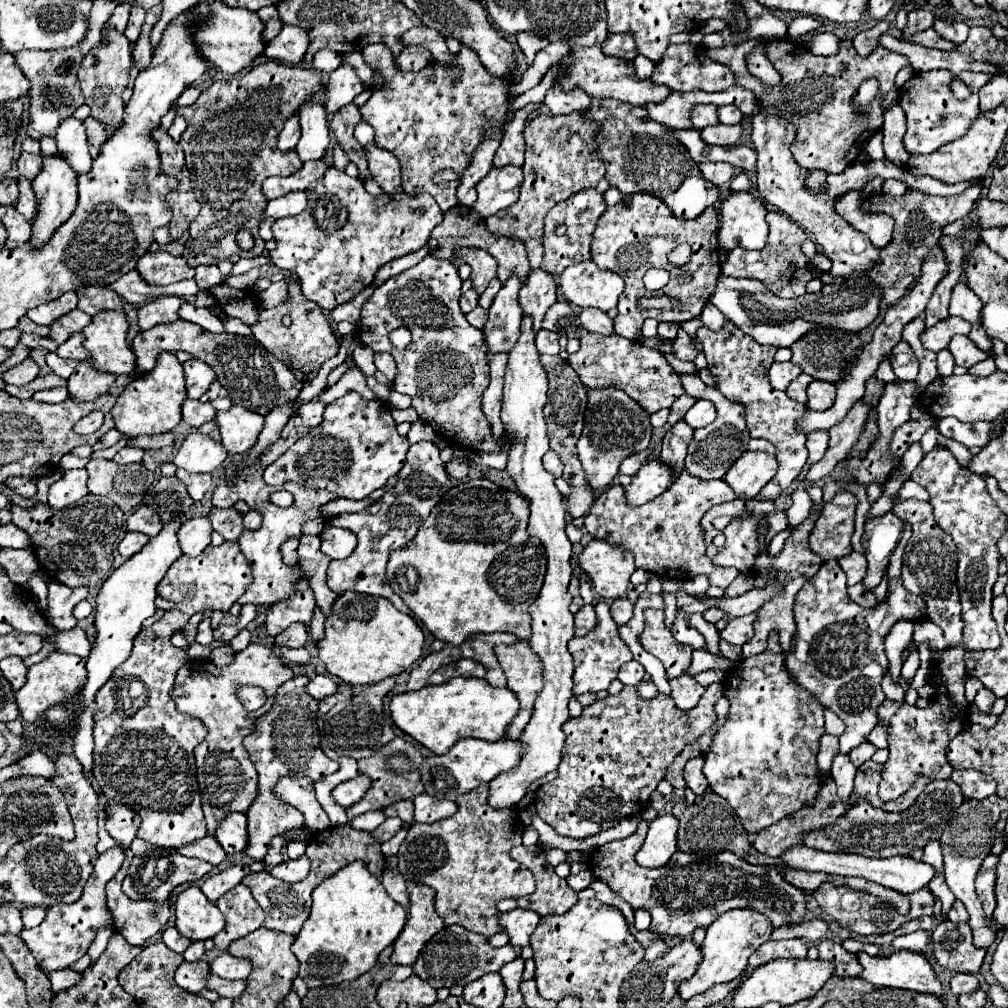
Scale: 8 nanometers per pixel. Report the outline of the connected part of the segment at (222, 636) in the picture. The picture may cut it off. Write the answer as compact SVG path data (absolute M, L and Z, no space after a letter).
M220 625L214 629L214 639L216 641L224 641L230 643L230 639L234 639L238 635L238 627L236 625Z

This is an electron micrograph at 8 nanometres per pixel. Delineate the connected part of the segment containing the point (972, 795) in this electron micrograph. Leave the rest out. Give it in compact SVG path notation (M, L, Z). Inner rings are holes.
M974 769L954 771L952 781L962 787L962 795L966 799L982 801L982 799L996 793L996 781L990 775L982 773L982 771L974 771Z

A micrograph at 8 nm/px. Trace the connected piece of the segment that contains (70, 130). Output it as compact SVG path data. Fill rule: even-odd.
M68 117L64 123L58 127L56 135L56 145L60 155L70 163L70 167L78 175L86 175L92 169L92 157L88 155L88 145L86 145L86 131L84 123Z

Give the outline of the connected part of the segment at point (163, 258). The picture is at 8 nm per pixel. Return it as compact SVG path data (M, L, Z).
M166 251L146 253L136 269L150 285L170 285L182 279L194 279L194 269L182 257L172 257Z

